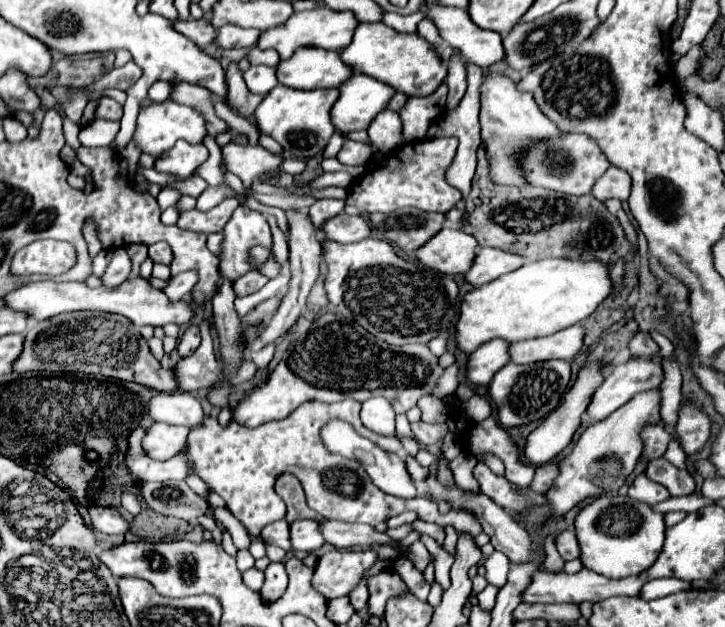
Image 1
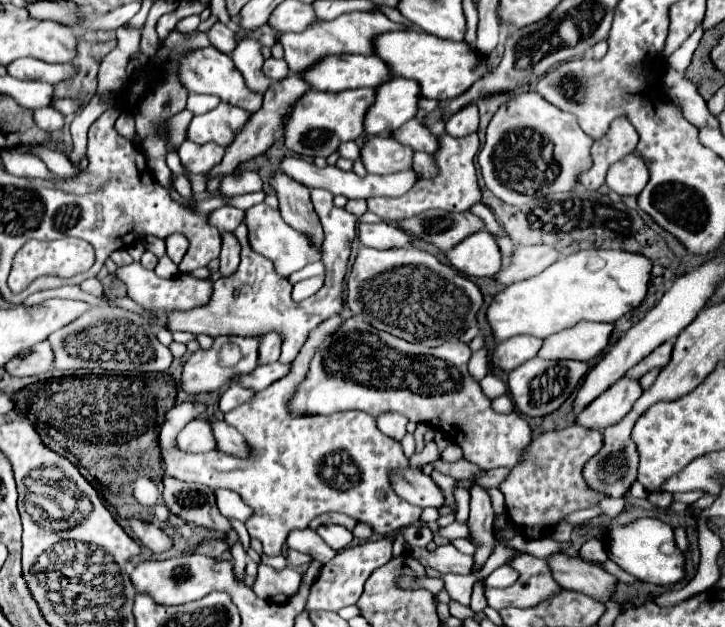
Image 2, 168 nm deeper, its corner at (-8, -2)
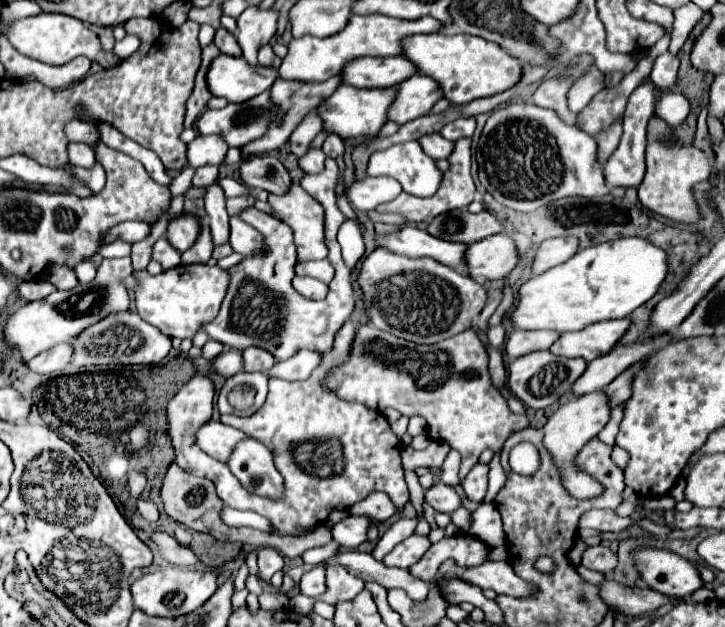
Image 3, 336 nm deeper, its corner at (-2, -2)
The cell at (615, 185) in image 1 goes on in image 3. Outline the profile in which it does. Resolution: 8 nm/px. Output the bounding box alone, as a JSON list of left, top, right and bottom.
[605,81,655,187]

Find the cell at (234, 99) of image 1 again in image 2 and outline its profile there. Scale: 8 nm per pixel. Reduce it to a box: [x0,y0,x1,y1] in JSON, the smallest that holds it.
[231,39,271,93]

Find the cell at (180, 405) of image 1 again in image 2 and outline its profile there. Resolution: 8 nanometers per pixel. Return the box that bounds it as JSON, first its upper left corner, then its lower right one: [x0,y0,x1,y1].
[209,421,247,455]

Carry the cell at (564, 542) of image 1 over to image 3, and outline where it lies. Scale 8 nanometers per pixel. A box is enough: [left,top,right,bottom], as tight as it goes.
[583,547,617,573]

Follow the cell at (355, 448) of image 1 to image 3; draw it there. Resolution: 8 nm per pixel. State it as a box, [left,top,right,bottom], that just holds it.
[425,483,461,515]

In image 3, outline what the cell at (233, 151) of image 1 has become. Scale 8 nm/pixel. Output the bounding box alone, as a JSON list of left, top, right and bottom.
[349,177,401,211]

